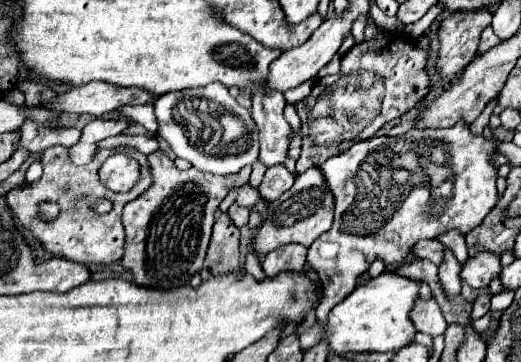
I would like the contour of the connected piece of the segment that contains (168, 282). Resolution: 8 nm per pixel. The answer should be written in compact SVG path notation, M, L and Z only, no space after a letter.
M158 150L147 156L153 184L123 208L125 226L125 254L123 266L133 272L133 280L143 286L173 288L183 286L189 278L203 268L207 254L213 212L227 196L231 186L243 186L249 180L251 166L241 168L237 174L211 174L201 170L177 170L177 166Z

